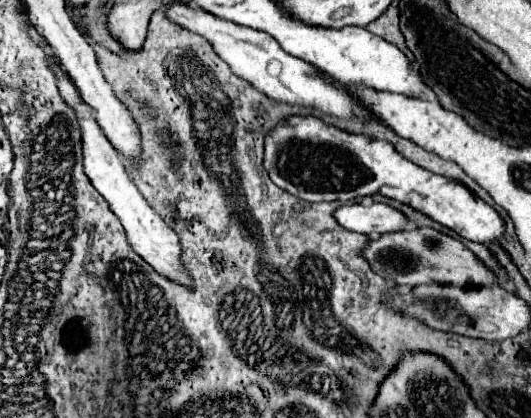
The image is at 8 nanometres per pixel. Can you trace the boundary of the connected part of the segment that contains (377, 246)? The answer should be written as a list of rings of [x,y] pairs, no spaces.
[[[408,228],[394,234],[382,234],[362,248],[370,268],[386,282],[420,286],[420,284],[454,284],[454,286],[492,286],[492,272],[462,242],[434,228]]]

